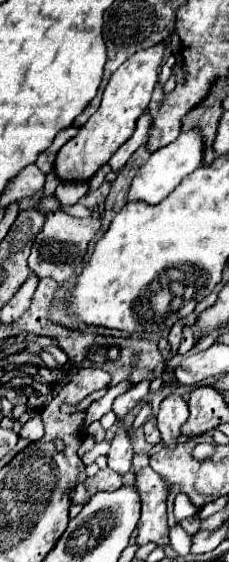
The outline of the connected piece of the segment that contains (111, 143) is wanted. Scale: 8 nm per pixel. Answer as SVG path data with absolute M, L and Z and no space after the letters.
M163 45L149 47L145 51L135 53L129 57L109 79L105 91L103 91L103 101L101 107L97 109L95 115L89 117L89 121L79 129L79 133L69 139L61 151L57 153L55 159L55 175L61 181L69 183L81 183L89 181L101 165L105 165L111 155L133 135L137 119L147 111L153 87L157 83L159 75L159 65L163 59Z

